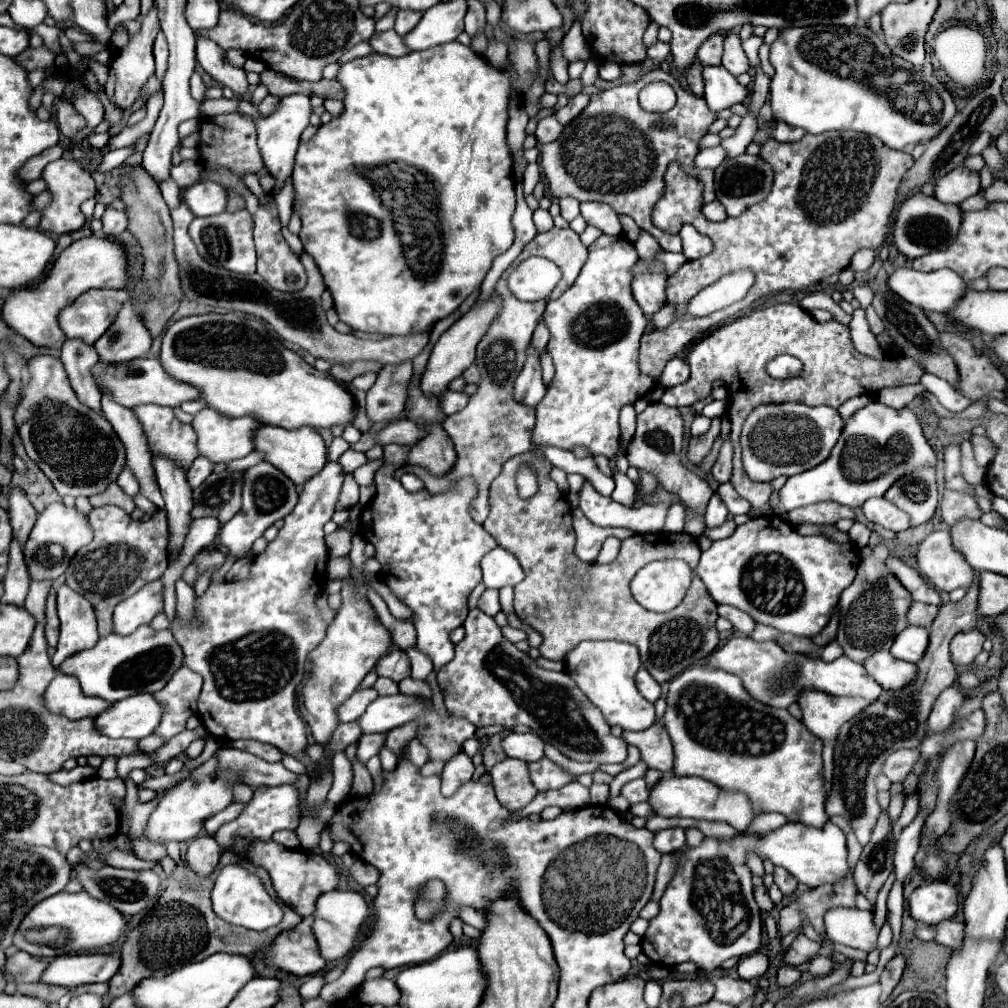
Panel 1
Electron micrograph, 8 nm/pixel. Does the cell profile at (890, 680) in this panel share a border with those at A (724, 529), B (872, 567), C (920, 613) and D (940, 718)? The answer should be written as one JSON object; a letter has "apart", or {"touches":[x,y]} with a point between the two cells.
{"A":"apart","B":{"touches":[875,652]},"C":"apart","D":"apart"}

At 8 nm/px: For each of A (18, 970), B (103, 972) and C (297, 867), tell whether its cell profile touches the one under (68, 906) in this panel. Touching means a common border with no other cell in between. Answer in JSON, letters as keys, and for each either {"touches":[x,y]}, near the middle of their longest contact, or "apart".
{"A":{"touches":[33,955]},"B":{"touches":[74,953]},"C":"apart"}

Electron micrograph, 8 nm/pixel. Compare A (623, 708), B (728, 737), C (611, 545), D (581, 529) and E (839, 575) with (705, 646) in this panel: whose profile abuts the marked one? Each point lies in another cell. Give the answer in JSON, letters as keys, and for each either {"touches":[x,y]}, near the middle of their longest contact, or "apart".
{"A":{"touches":[608,640]},"B":{"touches":[679,674]},"C":{"touches":[613,560]},"D":{"touches":[575,542]},"E":{"touches":[707,590]}}

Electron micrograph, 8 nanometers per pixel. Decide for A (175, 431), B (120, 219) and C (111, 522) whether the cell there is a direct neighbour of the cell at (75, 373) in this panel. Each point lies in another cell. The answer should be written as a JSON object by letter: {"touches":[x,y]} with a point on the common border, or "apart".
{"A":"apart","B":"apart","C":"apart"}

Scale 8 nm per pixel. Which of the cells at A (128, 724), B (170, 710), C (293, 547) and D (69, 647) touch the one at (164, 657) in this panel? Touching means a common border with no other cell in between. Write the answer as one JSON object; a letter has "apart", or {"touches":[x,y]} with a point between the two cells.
{"A":{"touches":[133,695]},"B":{"touches":[169,678]},"C":{"touches":[178,643]},"D":{"touches":[79,651]}}

